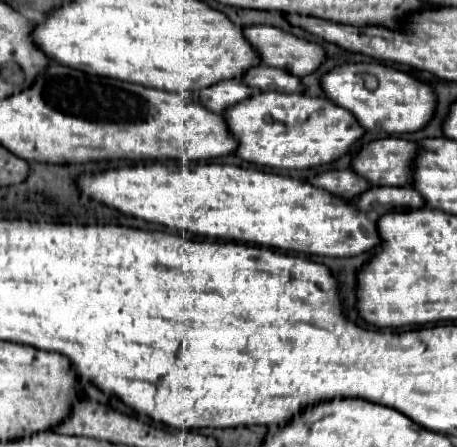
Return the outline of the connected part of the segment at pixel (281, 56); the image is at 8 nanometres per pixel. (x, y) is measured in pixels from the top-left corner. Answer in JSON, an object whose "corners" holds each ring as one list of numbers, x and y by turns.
{"corners":[[253,25,243,27,243,33,265,65,285,69,295,77,311,75,325,61,325,49,321,45,285,33,277,27]]}

